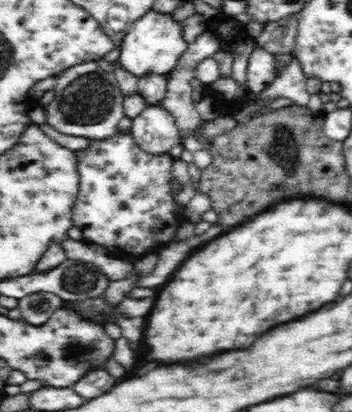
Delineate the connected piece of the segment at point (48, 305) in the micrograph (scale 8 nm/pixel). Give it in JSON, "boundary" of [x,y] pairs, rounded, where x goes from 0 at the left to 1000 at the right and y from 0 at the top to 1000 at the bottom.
{"boundary":[[[102,709],[51,726],[60,774],[102,791],[131,782],[156,752],[173,748],[179,728],[145,709]]]}

